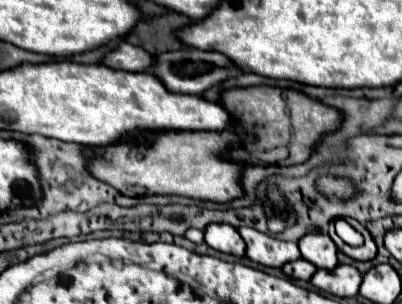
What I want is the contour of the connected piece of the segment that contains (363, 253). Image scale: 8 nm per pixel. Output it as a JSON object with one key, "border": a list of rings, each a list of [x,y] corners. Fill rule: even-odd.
{"border":[[[348,218],[350,220],[350,224],[354,224],[354,228],[364,236],[364,244],[362,246],[358,246],[358,248],[354,248],[354,246],[348,246],[344,240],[340,240],[340,236],[334,232],[334,226],[330,226],[330,238],[334,240],[334,244],[338,246],[338,250],[342,250],[346,256],[350,256],[350,258],[354,258],[354,260],[372,260],[374,256],[376,256],[376,244],[374,244],[374,240],[372,240],[372,236],[370,236],[370,232],[362,226],[362,224],[358,224],[356,220],[352,220],[352,218]]]}

